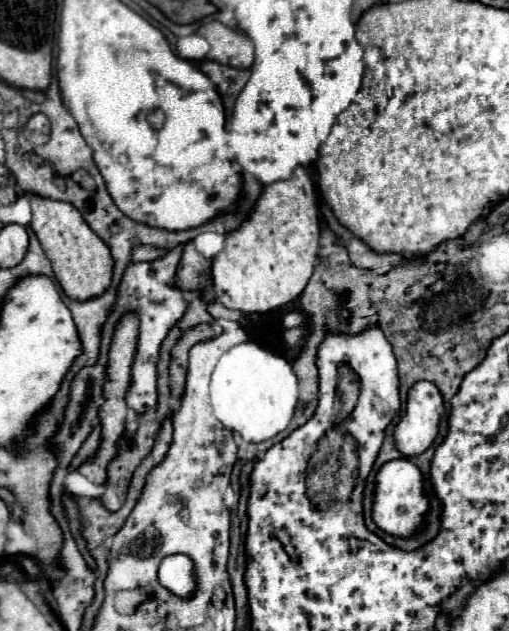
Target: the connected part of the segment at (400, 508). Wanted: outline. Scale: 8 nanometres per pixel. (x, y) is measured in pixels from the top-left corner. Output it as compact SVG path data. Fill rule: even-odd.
M406 458L386 462L376 478L376 496L372 506L372 518L376 526L380 526L384 532L398 536L398 538L410 538L426 528L424 516L430 510L430 498L426 494L424 476L416 464L412 464Z

